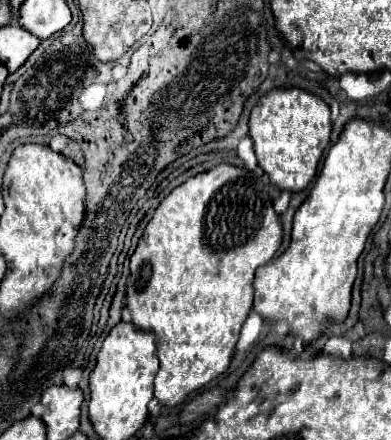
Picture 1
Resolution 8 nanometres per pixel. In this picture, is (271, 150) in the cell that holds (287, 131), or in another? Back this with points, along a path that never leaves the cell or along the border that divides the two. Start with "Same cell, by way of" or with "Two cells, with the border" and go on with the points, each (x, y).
Same cell, by way of (282, 142)

